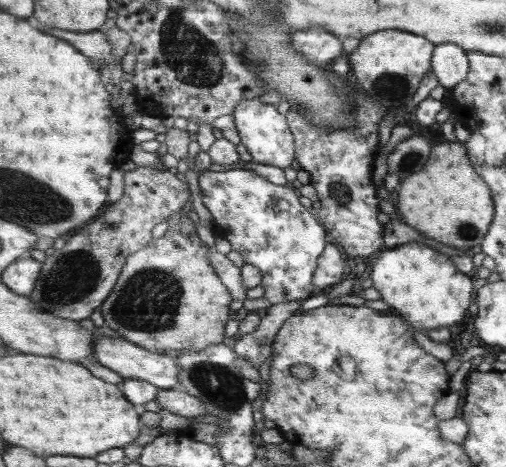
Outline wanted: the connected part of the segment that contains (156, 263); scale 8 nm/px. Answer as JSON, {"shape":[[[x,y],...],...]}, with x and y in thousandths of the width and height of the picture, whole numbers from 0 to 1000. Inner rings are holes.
{"shape":[[[354,475],[332,488],[294,529],[255,550],[225,621],[196,660],[208,694],[302,754],[403,749],[441,734],[460,634],[413,561],[417,535],[395,512],[387,480]]]}

